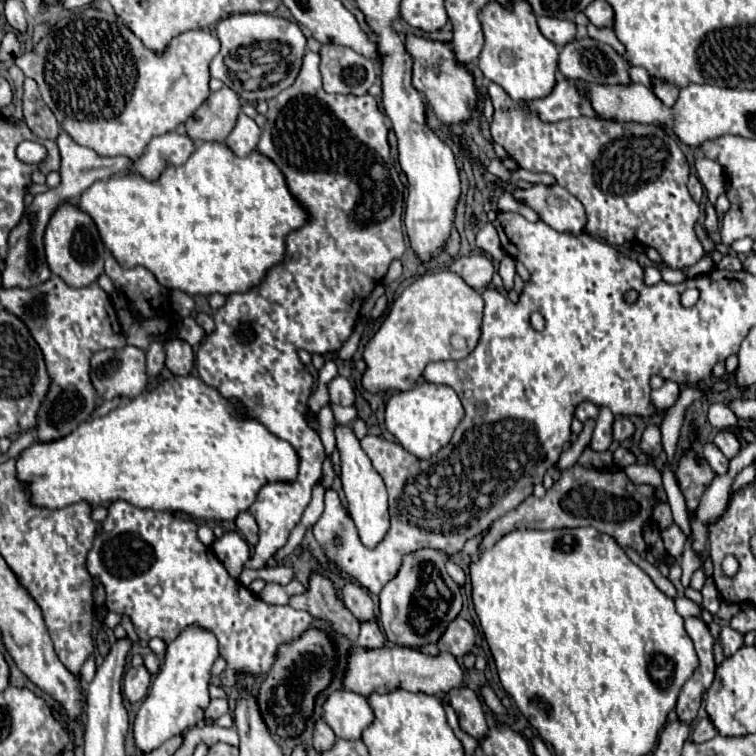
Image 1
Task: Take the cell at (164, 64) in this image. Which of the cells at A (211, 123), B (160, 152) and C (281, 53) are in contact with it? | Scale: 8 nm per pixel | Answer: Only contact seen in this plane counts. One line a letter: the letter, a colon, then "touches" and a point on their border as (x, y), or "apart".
A: touches (196, 109)
B: touches (151, 140)
C: touches (215, 54)

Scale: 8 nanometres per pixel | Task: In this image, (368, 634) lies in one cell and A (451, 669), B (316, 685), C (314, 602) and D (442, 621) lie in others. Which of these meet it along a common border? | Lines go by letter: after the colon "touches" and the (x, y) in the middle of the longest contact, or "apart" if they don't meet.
A: touches (368, 647)
B: apart
C: touches (358, 632)
D: touches (382, 629)

